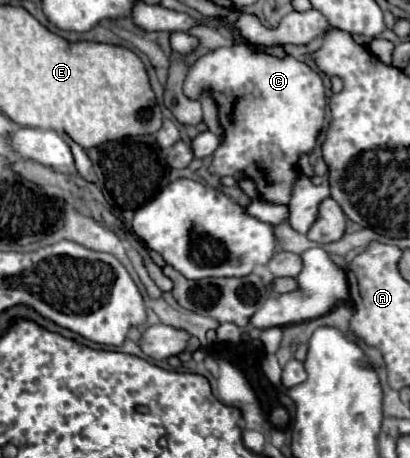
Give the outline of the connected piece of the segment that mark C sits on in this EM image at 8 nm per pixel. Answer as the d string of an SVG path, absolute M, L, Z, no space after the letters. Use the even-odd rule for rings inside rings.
M233 44L229 48L217 48L215 52L201 56L187 72L183 92L197 100L205 90L215 98L219 106L219 120L225 130L225 142L215 150L209 170L219 176L245 172L255 180L265 202L289 204L291 186L297 178L297 156L301 152L309 152L315 146L325 118L325 90L319 72L291 56L275 58L263 52L255 52L245 44ZM233 96L239 96L239 100L233 102Z

